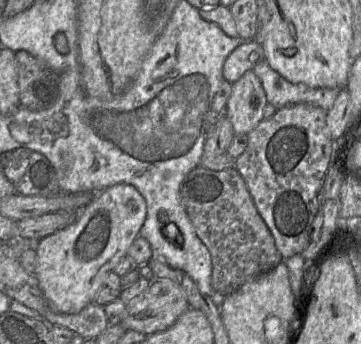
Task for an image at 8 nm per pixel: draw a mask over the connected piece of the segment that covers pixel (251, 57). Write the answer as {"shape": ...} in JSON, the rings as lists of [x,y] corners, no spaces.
{"shape":[[[247,40],[226,58],[223,65],[223,78],[233,83],[263,60],[265,60],[265,54],[261,43],[257,40]]]}

